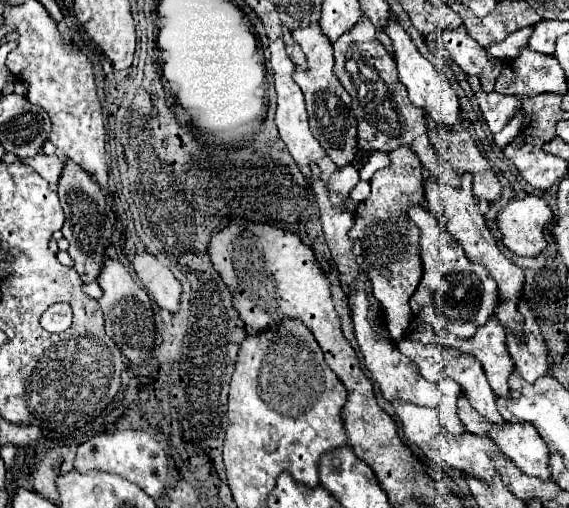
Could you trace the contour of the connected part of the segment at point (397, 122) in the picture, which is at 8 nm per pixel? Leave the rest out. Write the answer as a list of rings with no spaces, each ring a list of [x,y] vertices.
[[[361,16],[361,20],[349,32],[345,32],[345,36],[339,36],[333,42],[333,50],[335,50],[335,76],[349,92],[351,108],[359,122],[357,128],[359,148],[367,152],[371,150],[391,152],[399,144],[407,144],[419,156],[423,166],[435,176],[435,170],[439,166],[439,156],[427,136],[425,112],[421,112],[421,108],[417,108],[415,104],[409,104],[405,86],[401,86],[399,90],[395,60],[385,50],[385,46],[375,38],[373,24],[369,24],[369,20]]]

